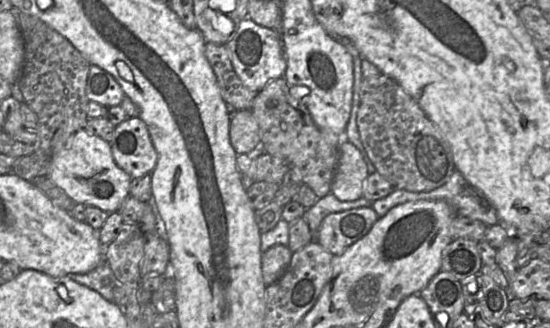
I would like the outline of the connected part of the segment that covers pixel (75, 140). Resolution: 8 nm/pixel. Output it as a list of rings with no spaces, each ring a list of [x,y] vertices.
[[[85,128],[72,134],[63,147],[53,154],[47,176],[62,188],[75,203],[94,206],[107,213],[119,211],[123,201],[130,195],[132,178],[115,163],[110,142],[88,133]]]

